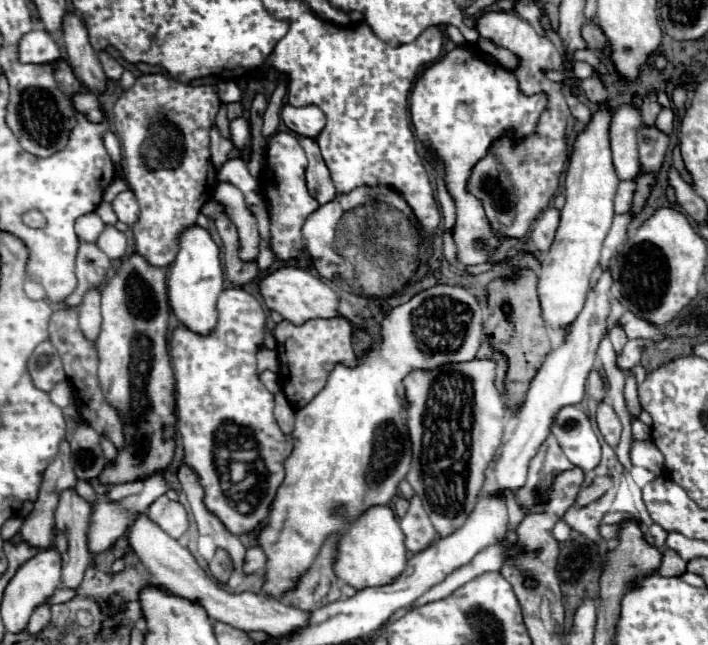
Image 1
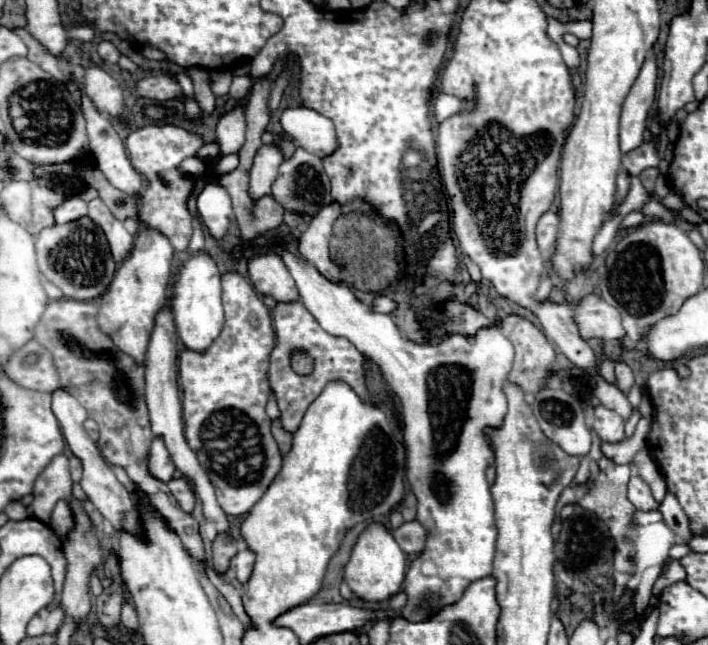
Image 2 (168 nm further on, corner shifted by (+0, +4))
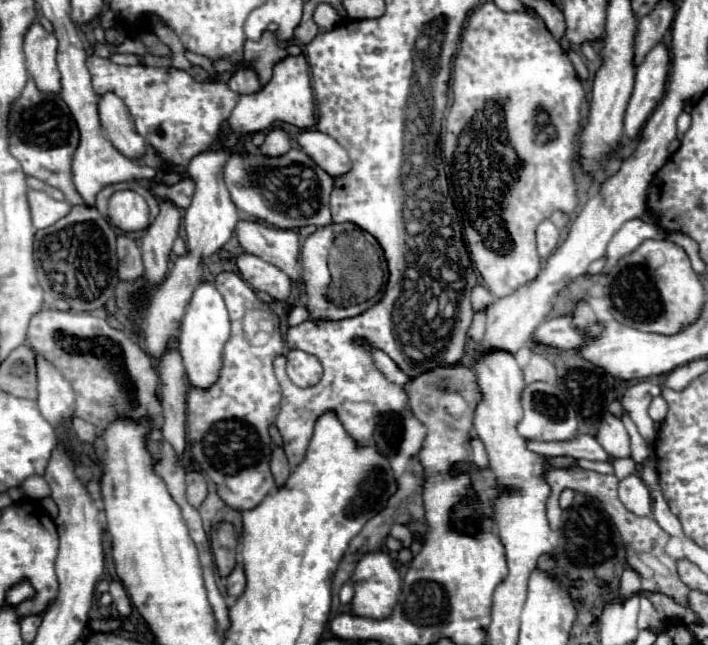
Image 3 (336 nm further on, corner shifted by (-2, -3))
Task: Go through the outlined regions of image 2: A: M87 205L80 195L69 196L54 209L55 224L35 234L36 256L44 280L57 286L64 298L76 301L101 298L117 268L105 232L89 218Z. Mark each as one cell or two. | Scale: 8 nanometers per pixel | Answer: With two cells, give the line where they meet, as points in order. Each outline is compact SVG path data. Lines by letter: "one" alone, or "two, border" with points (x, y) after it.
A: two, border (87, 216), (83, 215), (65, 223), (55, 224)

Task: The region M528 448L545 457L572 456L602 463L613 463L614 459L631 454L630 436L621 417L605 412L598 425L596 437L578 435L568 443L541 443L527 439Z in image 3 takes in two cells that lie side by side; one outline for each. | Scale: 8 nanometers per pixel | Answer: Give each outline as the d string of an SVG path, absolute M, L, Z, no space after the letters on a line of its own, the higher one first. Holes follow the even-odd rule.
M605 412L598 425L596 440L608 456L614 459L626 458L631 454L630 436L621 417Z
M578 435L568 443L541 443L527 439L528 448L545 457L572 456L574 459L584 459L602 463L613 463L614 458L600 446L596 438L590 435Z

